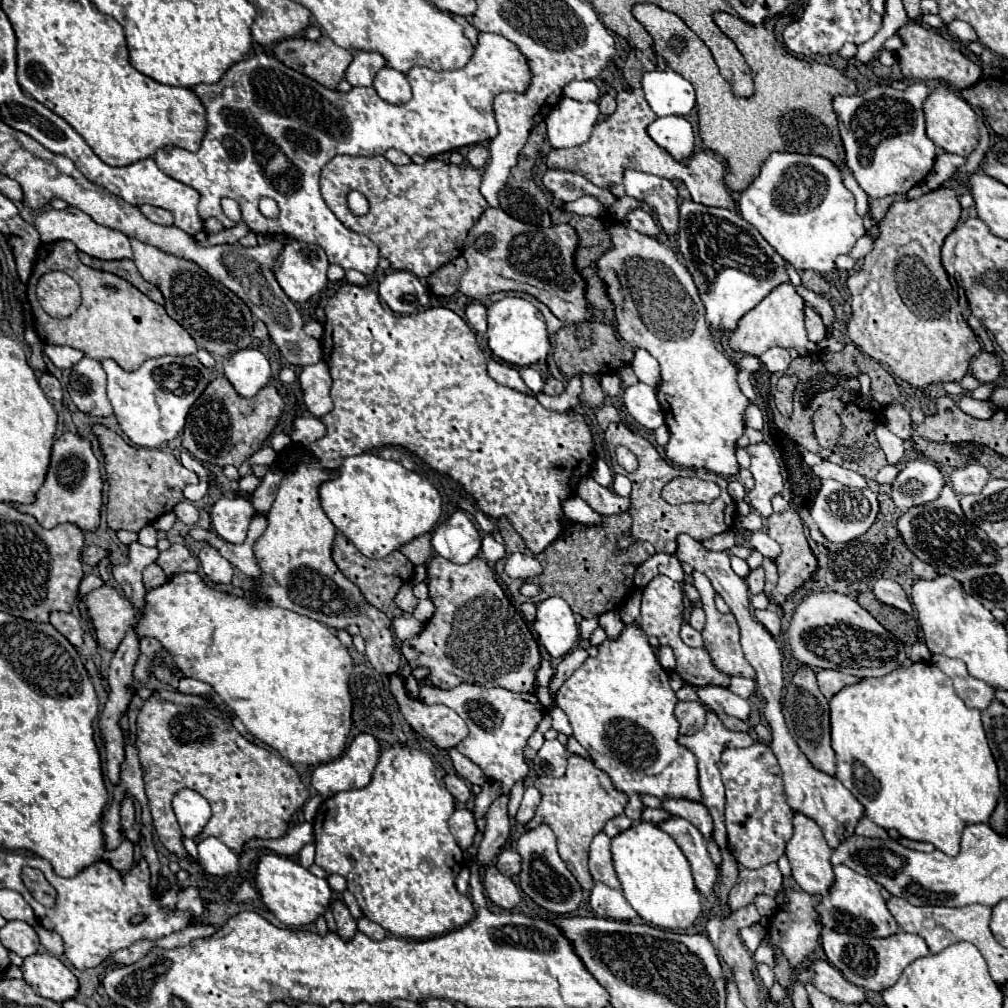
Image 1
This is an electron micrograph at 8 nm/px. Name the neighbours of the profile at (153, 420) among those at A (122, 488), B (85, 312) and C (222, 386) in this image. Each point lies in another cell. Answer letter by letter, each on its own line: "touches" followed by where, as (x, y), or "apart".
A: touches (148, 447)
B: touches (144, 361)
C: touches (194, 404)

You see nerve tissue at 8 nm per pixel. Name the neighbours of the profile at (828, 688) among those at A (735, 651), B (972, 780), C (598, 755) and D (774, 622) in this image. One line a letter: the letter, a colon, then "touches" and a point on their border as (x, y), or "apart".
A: apart
B: touches (842, 688)
C: apart
D: apart

